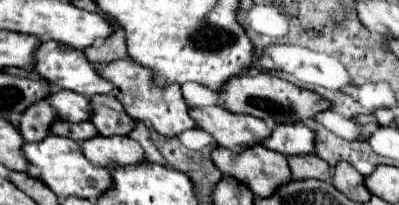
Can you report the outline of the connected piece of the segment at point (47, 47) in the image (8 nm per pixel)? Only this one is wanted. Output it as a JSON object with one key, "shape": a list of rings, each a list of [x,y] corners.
{"shape":[[[43,41],[39,45],[39,53],[37,53],[37,67],[35,71],[39,75],[43,75],[55,91],[59,89],[67,89],[67,91],[75,91],[83,97],[93,97],[93,95],[107,95],[111,93],[111,83],[107,79],[103,79],[95,65],[85,57],[83,51],[79,49],[73,49],[73,47],[67,47],[63,43],[57,43],[57,41]]]}

